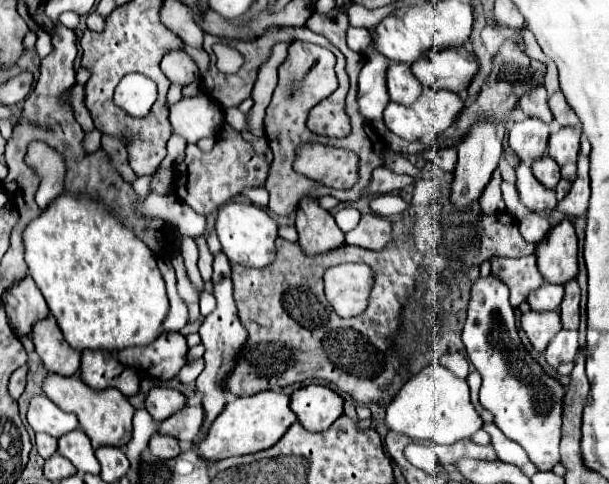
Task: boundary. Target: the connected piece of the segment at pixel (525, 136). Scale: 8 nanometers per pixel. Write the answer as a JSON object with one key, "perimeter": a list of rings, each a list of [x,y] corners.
{"perimeter":[[[537,118],[515,122],[509,128],[509,146],[525,164],[531,164],[547,152],[547,140],[549,126]]]}

